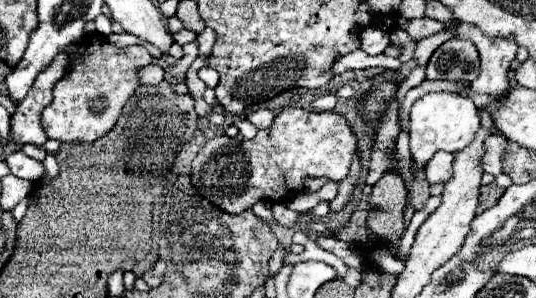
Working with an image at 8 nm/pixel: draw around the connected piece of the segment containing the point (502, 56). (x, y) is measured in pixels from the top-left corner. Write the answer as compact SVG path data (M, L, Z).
M459 24L457 38L471 40L479 50L479 76L471 82L477 92L485 92L491 96L505 96L509 92L509 64L515 58L517 44L513 38L503 36L485 36L481 28L473 24Z

